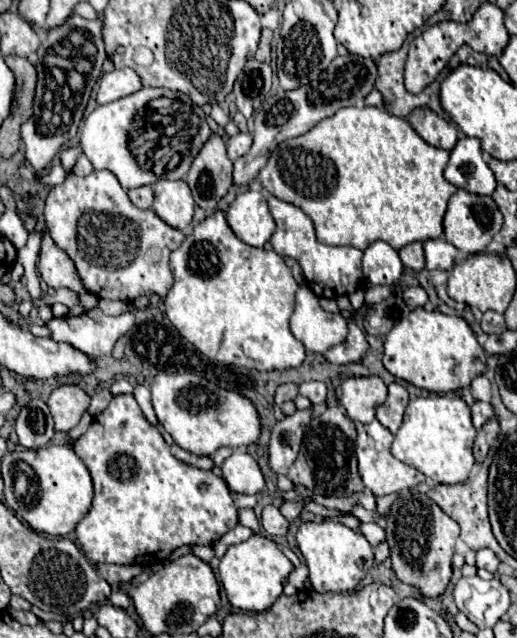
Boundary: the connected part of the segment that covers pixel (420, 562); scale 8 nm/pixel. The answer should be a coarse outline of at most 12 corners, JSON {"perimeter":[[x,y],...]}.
{"perimeter":[[404,491],[386,525],[398,581],[444,595],[460,527]]}

